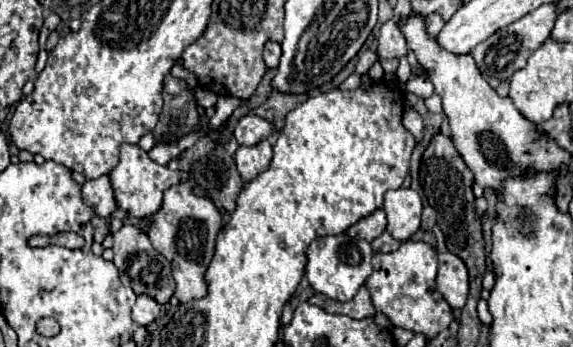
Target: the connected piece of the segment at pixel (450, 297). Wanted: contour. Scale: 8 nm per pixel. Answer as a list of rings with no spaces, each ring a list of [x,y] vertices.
[[[452,252],[438,254],[436,290],[452,308],[462,308],[468,296],[468,270],[466,264]]]

